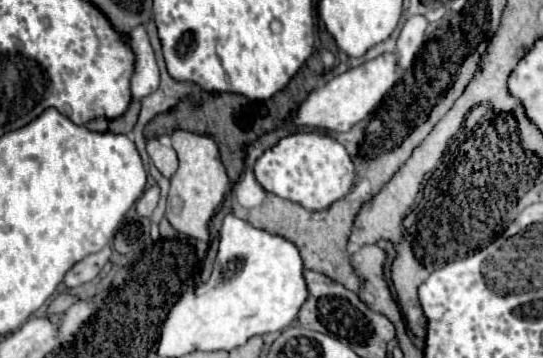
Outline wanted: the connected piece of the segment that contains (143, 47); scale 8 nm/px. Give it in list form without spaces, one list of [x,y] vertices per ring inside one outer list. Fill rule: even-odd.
[[[137,26],[135,30],[131,30],[127,40],[129,40],[129,46],[135,54],[135,70],[133,70],[133,78],[131,78],[131,96],[133,96],[133,100],[141,100],[143,96],[157,90],[159,68],[157,68],[153,48],[149,44],[149,38],[147,38],[147,32],[143,26]]]

